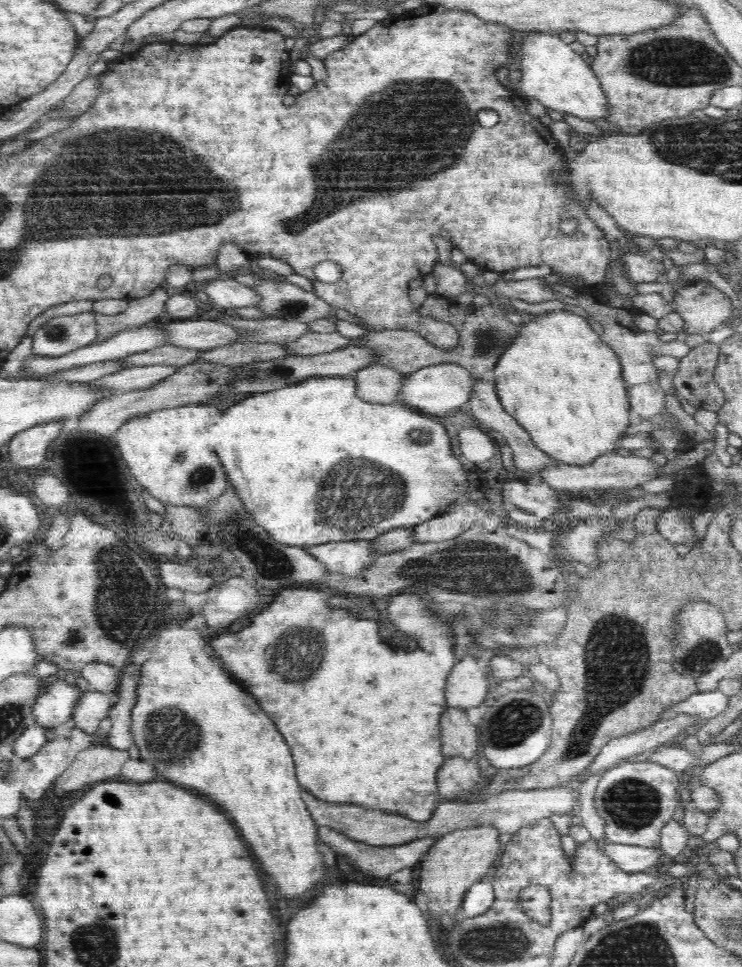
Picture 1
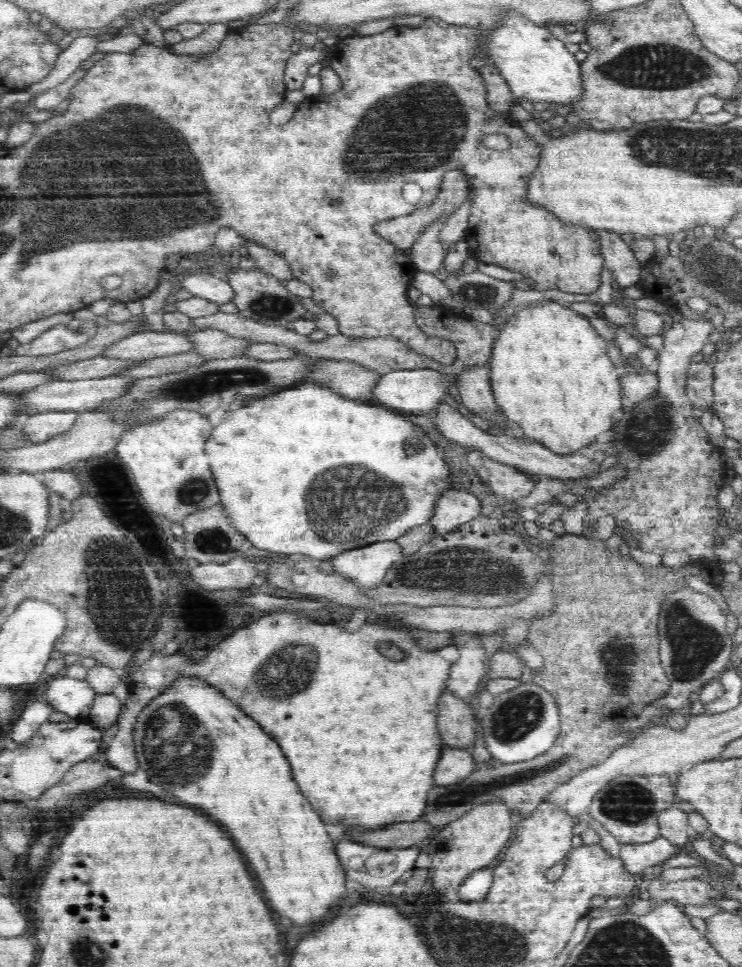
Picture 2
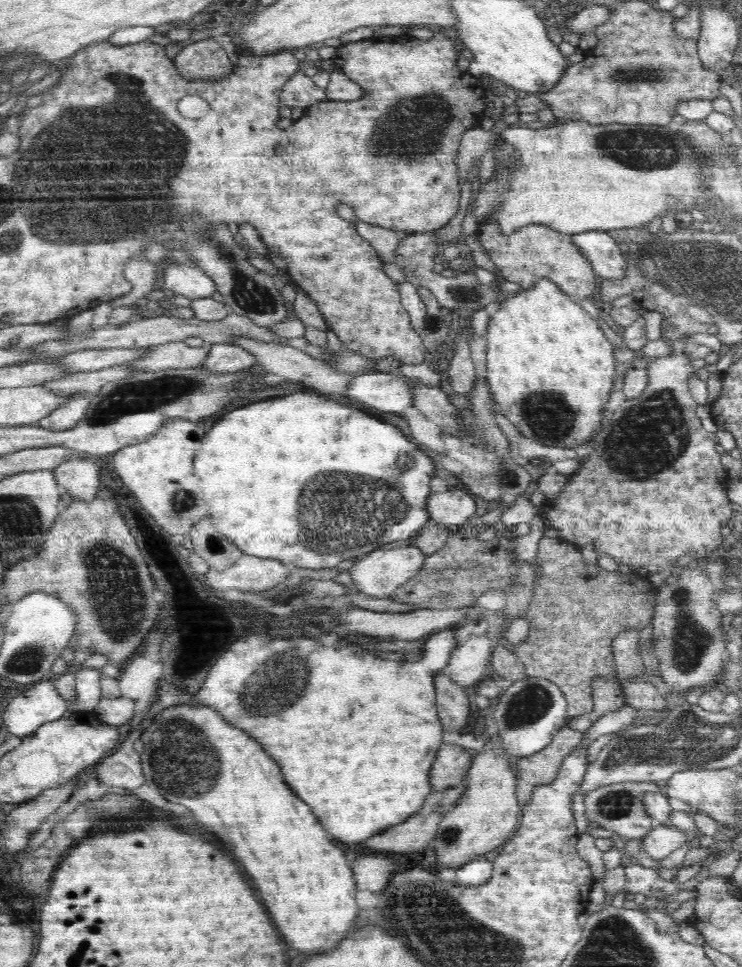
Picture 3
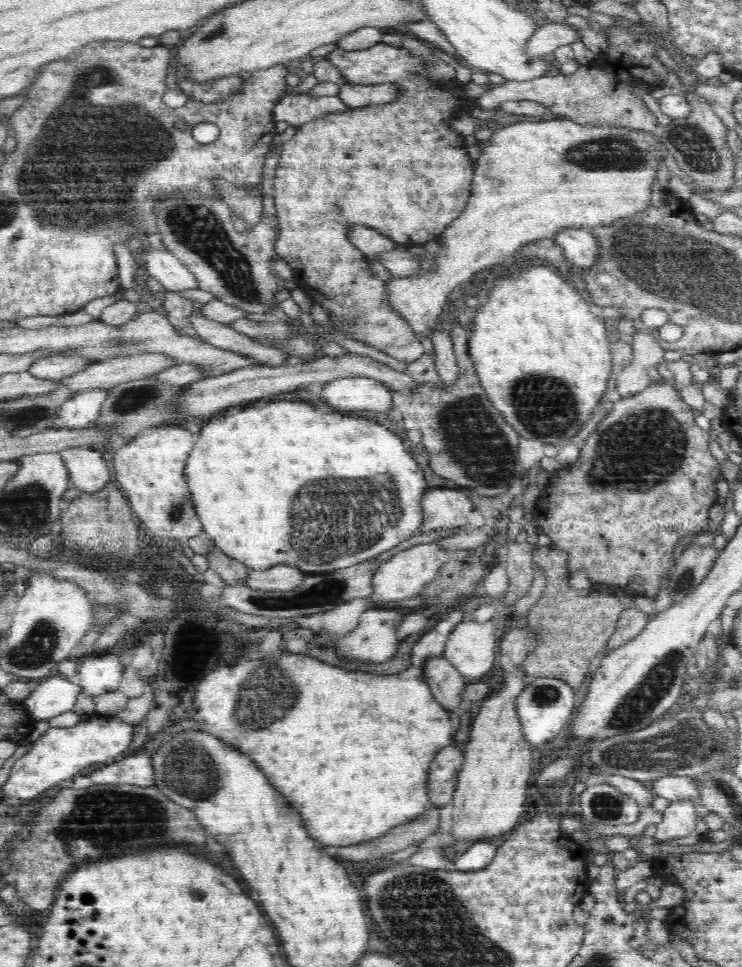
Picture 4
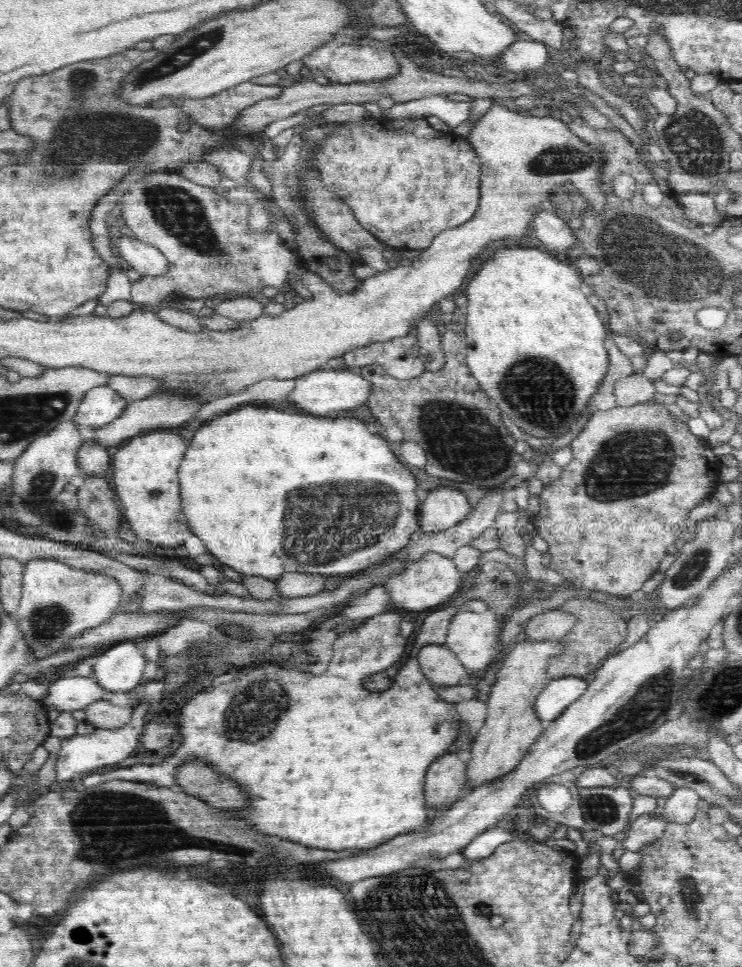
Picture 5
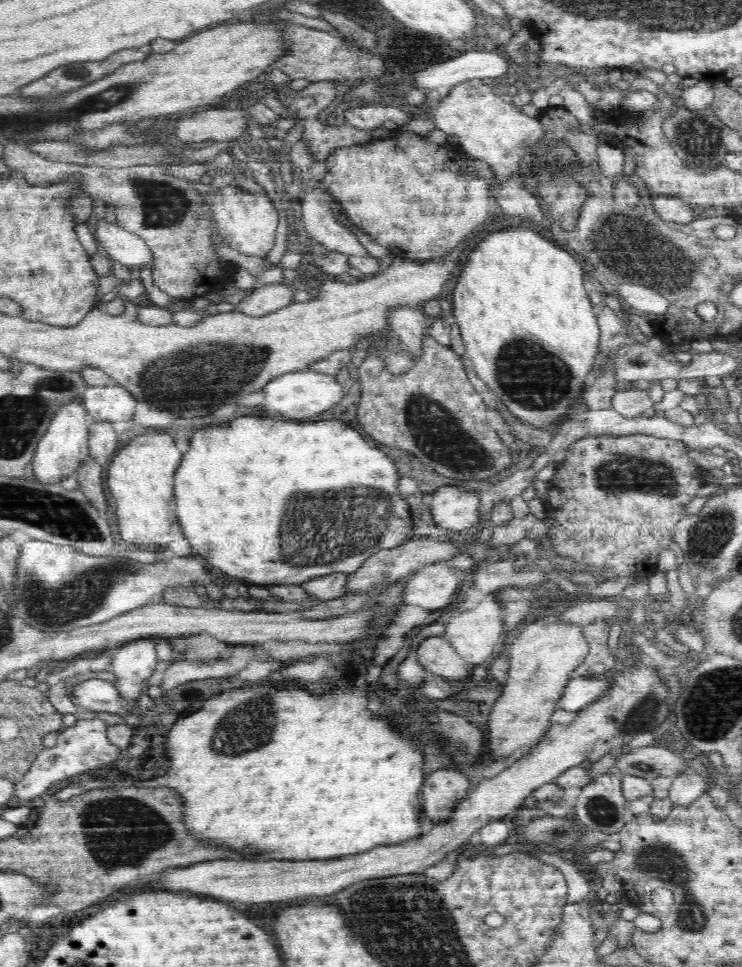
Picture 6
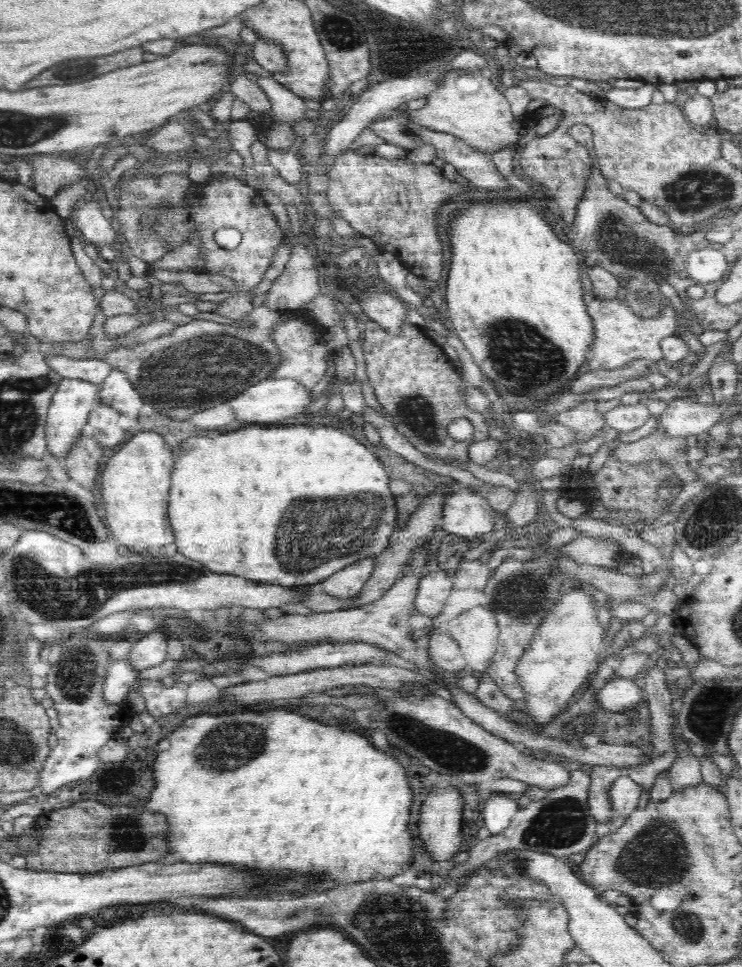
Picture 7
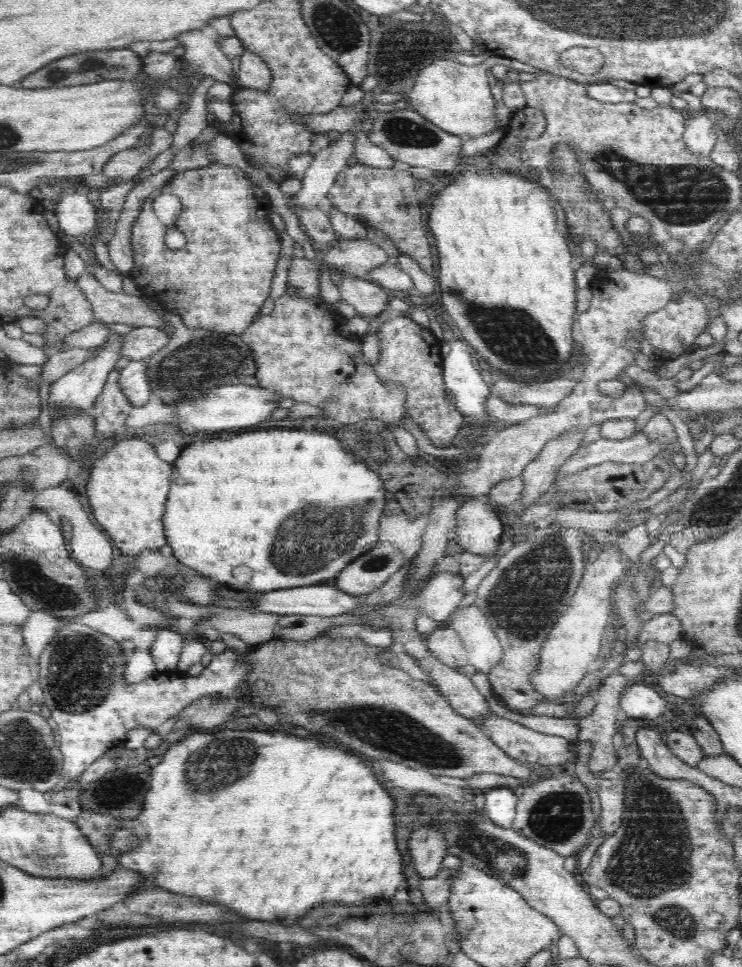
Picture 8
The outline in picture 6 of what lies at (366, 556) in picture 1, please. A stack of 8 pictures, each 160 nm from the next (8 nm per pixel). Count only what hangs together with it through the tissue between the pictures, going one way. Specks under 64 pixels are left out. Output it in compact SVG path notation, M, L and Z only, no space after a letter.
M445 560L423 566L408 578L403 601L432 611L447 606L461 585L454 571L452 563Z

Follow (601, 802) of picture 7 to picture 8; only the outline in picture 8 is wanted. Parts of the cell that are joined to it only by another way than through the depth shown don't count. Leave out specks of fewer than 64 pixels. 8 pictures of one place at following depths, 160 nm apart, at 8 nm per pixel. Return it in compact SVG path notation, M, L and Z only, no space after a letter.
M618 670L606 676L602 680L601 691L596 695L596 708L588 716L580 718L580 722L578 722L580 728L578 728L577 740L573 745L578 746L579 742L586 742L586 740L592 744L592 754L590 754L590 760L588 760L588 770L592 773L617 769L616 764L619 756L617 751L614 750L614 745L612 745L612 738L618 731L618 720L622 716L619 700L630 683Z

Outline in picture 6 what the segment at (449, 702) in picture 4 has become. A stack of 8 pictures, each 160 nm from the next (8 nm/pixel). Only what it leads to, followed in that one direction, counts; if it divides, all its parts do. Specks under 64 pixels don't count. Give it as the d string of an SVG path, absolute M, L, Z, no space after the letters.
M443 636L424 639L417 655L420 664L429 673L457 681L469 676L468 663Z

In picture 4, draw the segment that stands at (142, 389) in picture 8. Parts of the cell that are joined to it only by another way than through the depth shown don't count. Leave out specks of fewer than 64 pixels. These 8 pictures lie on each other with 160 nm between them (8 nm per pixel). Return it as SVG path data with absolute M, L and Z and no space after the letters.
M88 388L70 396L66 402L62 402L52 428L85 429L92 427L92 422L100 416L100 410L106 398L108 398L108 390L102 388Z

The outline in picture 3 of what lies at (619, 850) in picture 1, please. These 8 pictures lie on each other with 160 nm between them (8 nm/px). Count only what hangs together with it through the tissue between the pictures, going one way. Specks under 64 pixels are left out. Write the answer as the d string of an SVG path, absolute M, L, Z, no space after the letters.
M661 824L656 828L650 830L650 833L643 838L642 842L642 852L645 851L648 853L648 856L654 860L660 860L662 858L666 858L670 854L670 852L674 852L674 850L678 850L678 848L682 848L682 846L687 842L689 834L682 832L682 830L672 825Z

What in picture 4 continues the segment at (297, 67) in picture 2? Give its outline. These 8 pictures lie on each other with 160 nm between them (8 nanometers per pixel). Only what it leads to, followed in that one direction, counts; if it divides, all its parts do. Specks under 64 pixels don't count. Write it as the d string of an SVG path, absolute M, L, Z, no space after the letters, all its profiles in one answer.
M290 92L283 96L273 108L274 118L278 122L288 122L293 128L300 128L308 122L322 119L328 114L338 114L339 111L348 111L338 94L320 97L311 94Z

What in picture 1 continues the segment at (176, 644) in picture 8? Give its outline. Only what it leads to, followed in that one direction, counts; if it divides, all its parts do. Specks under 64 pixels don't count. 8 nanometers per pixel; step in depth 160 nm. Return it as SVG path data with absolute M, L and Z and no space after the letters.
M62 679L48 680L44 694L40 694L33 707L36 724L52 729L72 719L83 694L78 687Z

